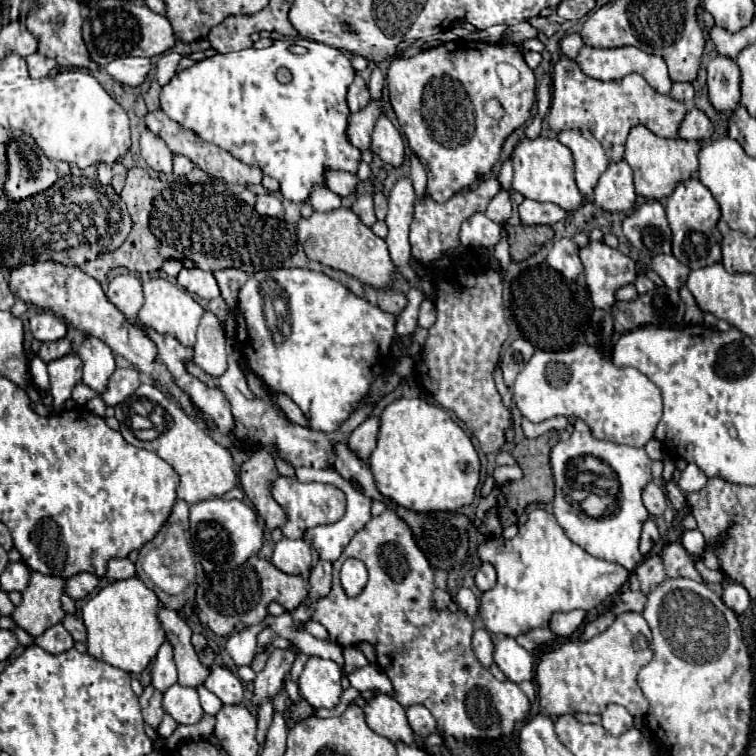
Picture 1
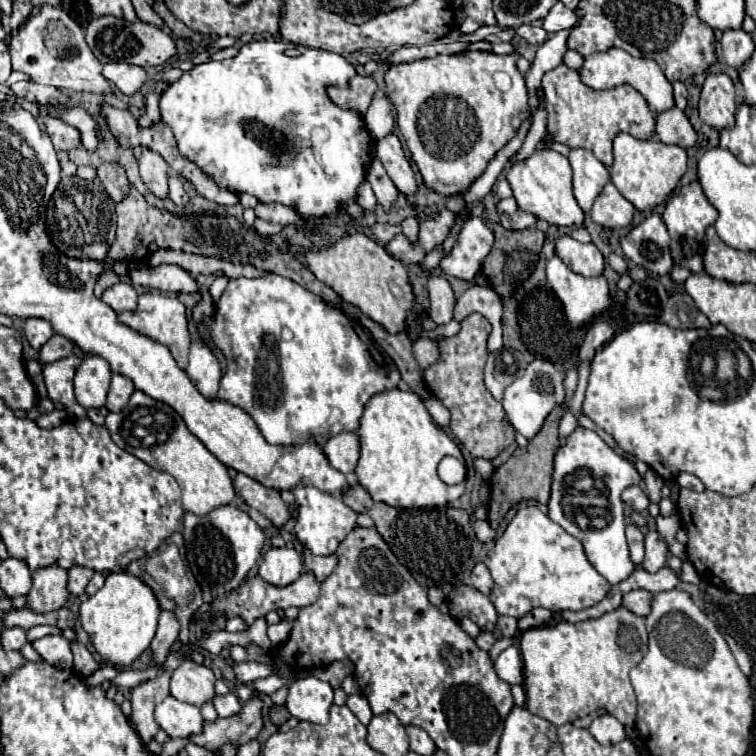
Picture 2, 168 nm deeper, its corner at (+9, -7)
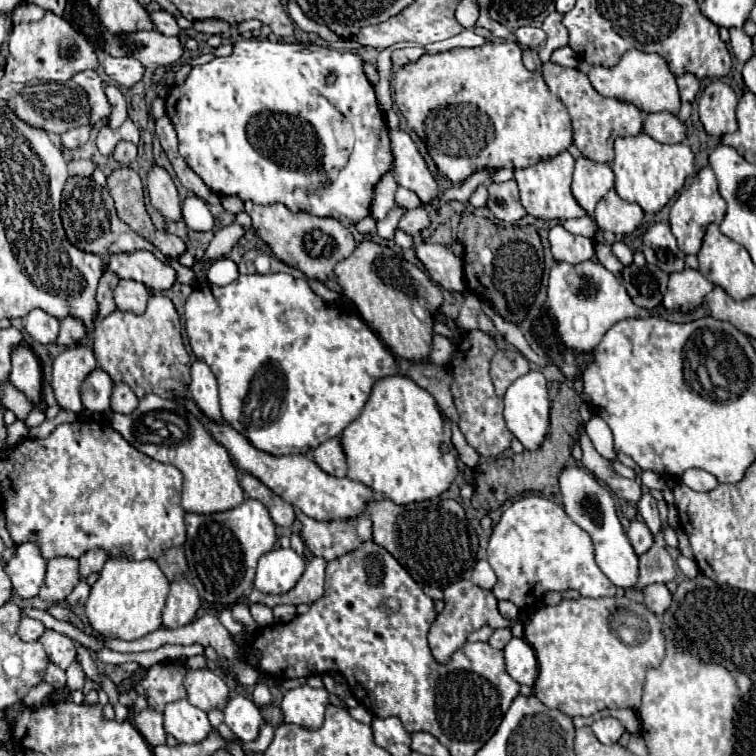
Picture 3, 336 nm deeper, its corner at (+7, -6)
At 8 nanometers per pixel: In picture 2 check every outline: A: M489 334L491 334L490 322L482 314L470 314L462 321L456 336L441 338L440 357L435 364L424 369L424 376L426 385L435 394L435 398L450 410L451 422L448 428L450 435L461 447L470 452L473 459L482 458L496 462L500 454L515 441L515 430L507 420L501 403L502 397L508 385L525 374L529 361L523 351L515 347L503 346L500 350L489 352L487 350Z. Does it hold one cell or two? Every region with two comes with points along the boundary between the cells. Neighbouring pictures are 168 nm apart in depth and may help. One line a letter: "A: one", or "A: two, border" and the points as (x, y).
A: two, border (489, 352), (482, 371), (483, 384), (489, 393), (500, 402)

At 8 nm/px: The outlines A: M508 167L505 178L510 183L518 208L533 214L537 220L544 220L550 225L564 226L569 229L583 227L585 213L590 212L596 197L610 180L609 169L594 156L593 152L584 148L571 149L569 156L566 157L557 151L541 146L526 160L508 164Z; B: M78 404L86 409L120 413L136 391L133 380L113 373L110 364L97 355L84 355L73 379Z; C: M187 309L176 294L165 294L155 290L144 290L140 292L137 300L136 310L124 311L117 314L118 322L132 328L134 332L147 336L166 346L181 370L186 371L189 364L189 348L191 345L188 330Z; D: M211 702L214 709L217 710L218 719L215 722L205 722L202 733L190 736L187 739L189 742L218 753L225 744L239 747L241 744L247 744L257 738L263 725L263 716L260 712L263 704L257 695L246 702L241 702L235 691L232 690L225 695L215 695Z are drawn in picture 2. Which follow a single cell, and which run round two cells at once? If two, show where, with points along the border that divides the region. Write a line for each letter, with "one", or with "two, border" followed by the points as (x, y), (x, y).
A: two, border (567, 157), (572, 170), (572, 193), (577, 204), (585, 212)
B: two, border (112, 372), (107, 391), (104, 409)
C: one
D: two, border (243, 702), (238, 714), (227, 718), (218, 717)

